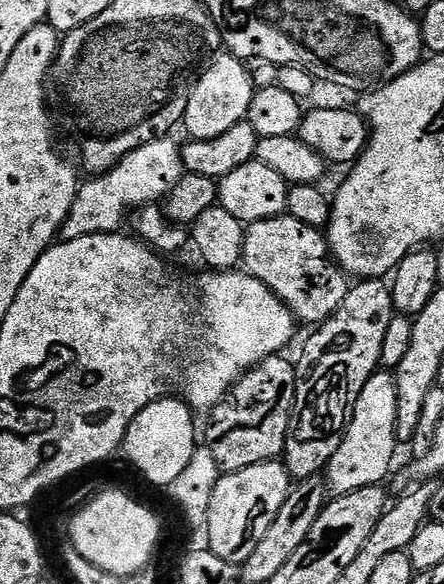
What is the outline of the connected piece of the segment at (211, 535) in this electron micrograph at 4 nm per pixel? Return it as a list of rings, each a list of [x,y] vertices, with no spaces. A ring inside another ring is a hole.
[[[278,461],[223,474],[216,489],[212,489],[212,505],[208,509],[208,525],[204,532],[204,538],[210,542],[208,549],[216,553],[216,557],[224,557],[224,561],[242,564],[252,549],[260,545],[260,537],[268,533],[268,525],[276,521],[276,513],[280,513],[280,505],[284,505],[291,490],[290,474]]]

